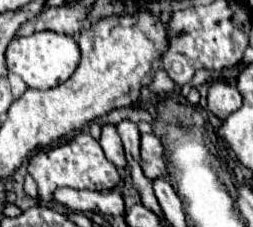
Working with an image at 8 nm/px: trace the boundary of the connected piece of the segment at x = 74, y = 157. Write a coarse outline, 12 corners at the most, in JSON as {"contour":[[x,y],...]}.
{"contour":[[97,139],[71,141],[29,159],[39,199],[57,187],[111,191],[117,167]]}

